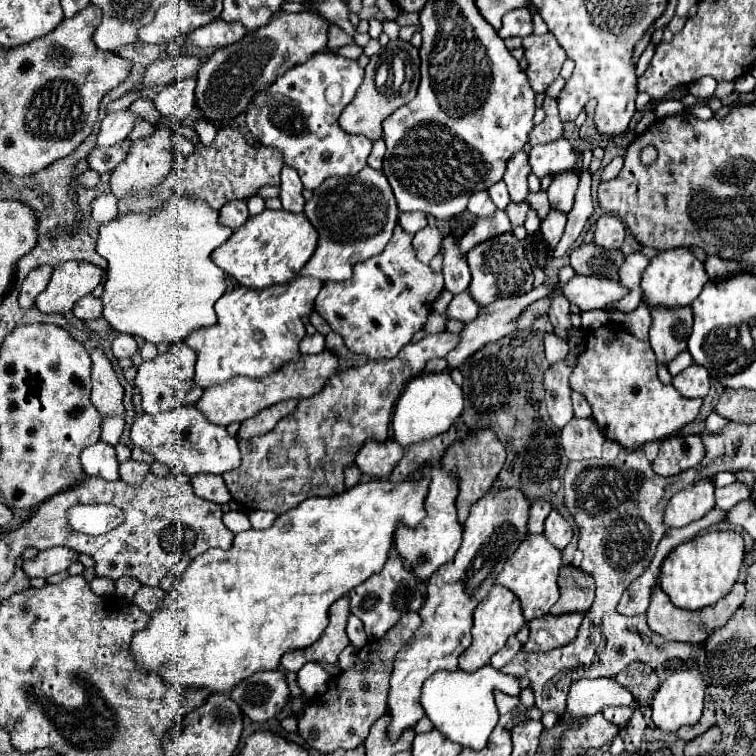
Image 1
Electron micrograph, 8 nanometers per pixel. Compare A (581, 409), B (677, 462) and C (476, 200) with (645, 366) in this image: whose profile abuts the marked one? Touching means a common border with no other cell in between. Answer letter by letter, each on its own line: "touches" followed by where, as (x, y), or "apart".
A: touches (586, 400)
B: touches (668, 436)
C: apart

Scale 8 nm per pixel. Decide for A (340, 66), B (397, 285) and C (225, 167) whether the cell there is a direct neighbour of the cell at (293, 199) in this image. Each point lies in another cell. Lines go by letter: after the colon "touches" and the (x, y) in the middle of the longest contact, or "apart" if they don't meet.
A: touches (296, 172)
B: apart
C: touches (279, 174)

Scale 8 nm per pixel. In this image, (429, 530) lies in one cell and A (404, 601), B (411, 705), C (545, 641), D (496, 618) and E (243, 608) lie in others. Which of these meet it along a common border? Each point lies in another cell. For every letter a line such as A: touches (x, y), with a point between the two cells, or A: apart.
A: touches (416, 578)
B: touches (449, 560)
C: apart
D: apart
E: touches (421, 520)

